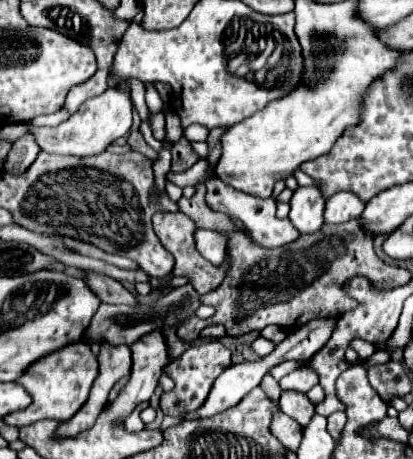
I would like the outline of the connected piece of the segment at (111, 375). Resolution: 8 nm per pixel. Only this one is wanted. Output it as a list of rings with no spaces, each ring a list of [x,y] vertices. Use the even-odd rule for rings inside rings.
[[[101,345],[99,353],[99,375],[91,387],[89,399],[85,401],[83,409],[71,417],[71,421],[65,421],[57,427],[55,437],[75,437],[95,425],[95,419],[103,411],[107,403],[107,395],[113,389],[113,385],[131,373],[131,349],[127,345],[111,347],[111,345]]]

